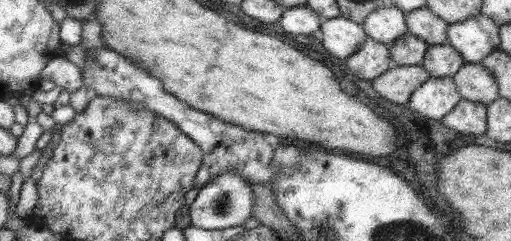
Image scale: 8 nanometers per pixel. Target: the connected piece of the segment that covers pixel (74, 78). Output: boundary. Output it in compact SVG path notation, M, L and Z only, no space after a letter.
M62 56L52 58L44 65L44 69L38 74L38 81L43 79L52 81L68 93L82 87L80 69Z

